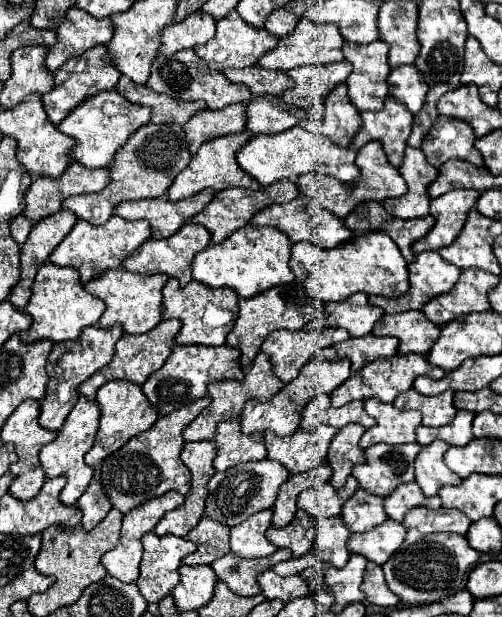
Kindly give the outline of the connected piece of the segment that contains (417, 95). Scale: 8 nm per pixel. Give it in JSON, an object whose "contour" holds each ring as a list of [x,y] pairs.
{"contour":[[[415,65],[393,69],[387,81],[391,87],[391,97],[397,97],[401,103],[405,103],[413,115],[423,107],[427,95],[427,83],[423,81],[423,73],[419,73]]]}

